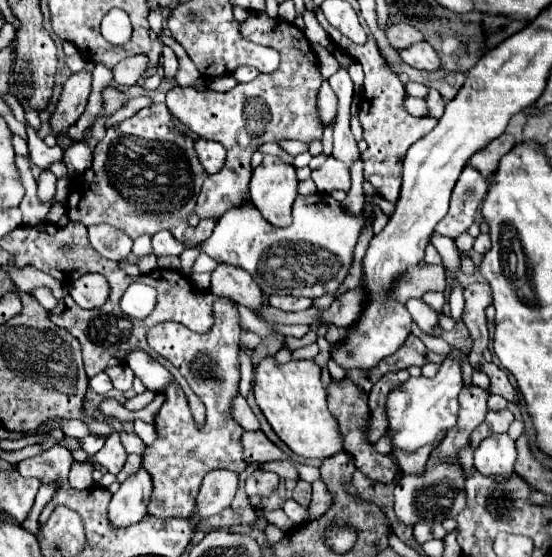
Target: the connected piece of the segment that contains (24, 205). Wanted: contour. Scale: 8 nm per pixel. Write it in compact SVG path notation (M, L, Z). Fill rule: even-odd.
M17 156L17 168L21 174L21 182L25 186L25 198L19 204L21 212L23 212L23 224L39 224L47 218L47 212L51 208L51 204L41 204L37 198L37 182L31 174L31 164L27 158Z

